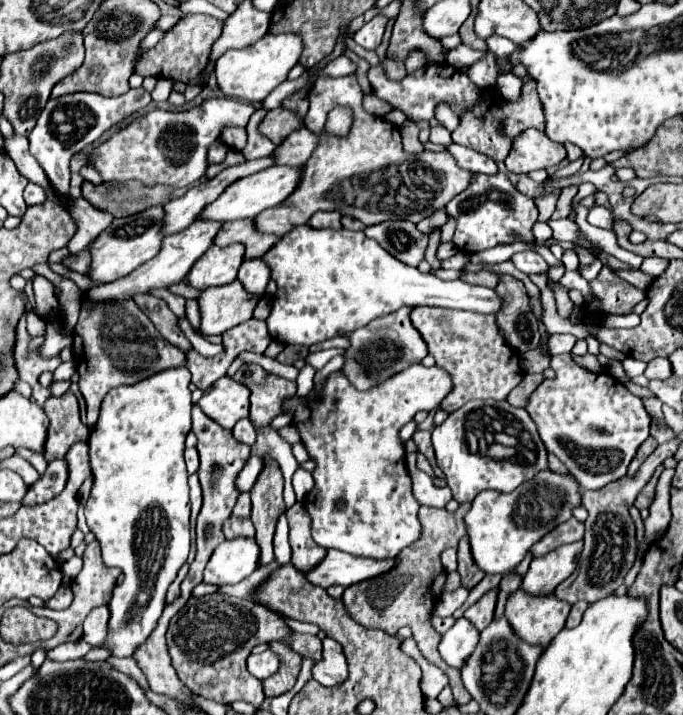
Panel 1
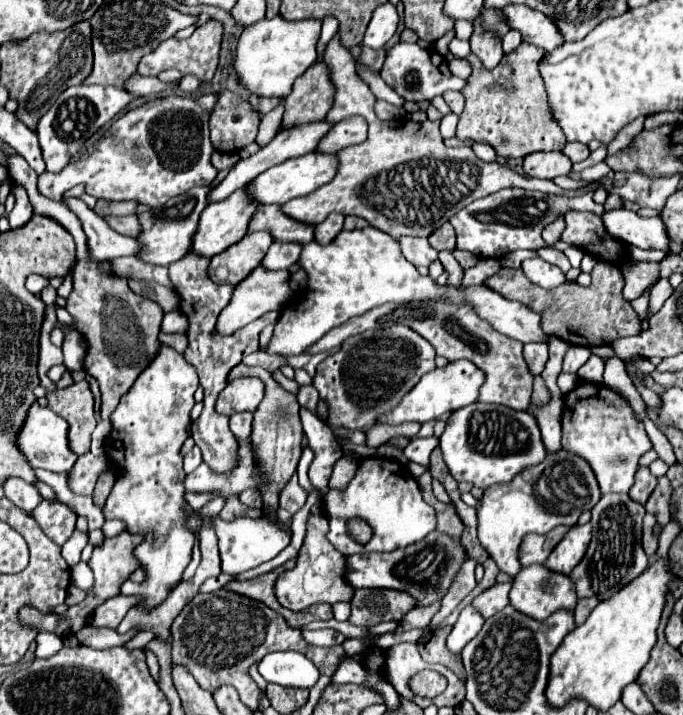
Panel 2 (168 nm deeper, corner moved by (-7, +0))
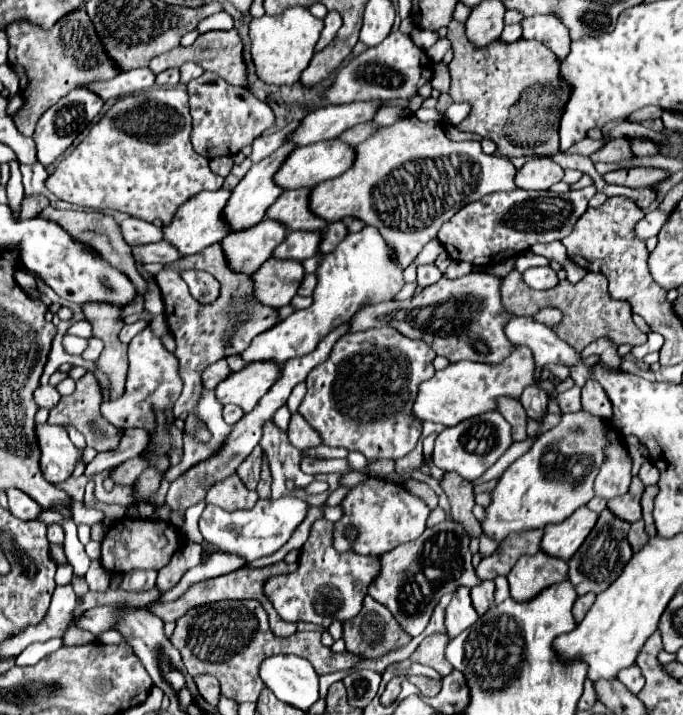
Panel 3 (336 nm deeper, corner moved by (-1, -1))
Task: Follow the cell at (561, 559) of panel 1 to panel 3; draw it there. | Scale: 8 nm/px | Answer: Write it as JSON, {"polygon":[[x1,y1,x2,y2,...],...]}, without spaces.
{"polygon":[[580,507,578,511,574,511,570,519,566,519,566,523,546,527,544,539,542,539,542,551,546,555,568,561,584,543,596,519,598,519,598,513,590,511,588,507]]}

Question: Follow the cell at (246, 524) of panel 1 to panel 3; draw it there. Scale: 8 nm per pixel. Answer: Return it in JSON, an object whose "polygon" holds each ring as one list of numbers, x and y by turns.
{"polygon":[[236,475,224,479,224,483,216,483,206,495,206,505,216,505,222,507,224,511,252,509,256,501,258,501,256,491,248,491]]}

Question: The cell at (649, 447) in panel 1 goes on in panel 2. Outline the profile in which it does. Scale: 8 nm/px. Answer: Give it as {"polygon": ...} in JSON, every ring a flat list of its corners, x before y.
{"polygon":[[640,468,638,472,636,472,636,482,634,482,634,486,630,488,630,498,634,500,634,502,640,502,642,506,646,504,646,500,648,500,648,496,652,494,652,490,656,488,656,478,650,474,650,470,648,468]]}

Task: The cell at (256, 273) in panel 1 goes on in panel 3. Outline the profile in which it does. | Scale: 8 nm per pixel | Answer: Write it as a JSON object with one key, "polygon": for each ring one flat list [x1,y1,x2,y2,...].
{"polygon":[[288,231,284,241,274,249,272,257,298,261,314,257,318,253,318,237,320,237,318,231,314,235,300,235,300,231]]}

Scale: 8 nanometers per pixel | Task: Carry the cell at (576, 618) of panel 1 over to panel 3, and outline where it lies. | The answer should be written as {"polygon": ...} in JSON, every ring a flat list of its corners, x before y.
{"polygon":[[586,593,586,595,582,595,582,597,576,599,576,603,574,603,574,621,576,623,580,623,584,619,584,615,588,613,588,609,592,607,594,599,596,599,594,593]]}

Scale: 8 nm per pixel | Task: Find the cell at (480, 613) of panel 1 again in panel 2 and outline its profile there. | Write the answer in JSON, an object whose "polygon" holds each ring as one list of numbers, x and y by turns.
{"polygon":[[510,582,494,584,492,588,478,594,472,604,476,606,476,610,480,610,480,614,484,618,490,618,492,614,496,614,498,610,502,610,508,604,508,592,510,592]]}

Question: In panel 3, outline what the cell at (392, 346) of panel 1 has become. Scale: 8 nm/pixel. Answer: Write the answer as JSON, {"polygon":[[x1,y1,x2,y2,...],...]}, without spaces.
{"polygon":[[382,327,362,333,346,333,332,347,330,357,314,367,306,377,308,393,300,403,298,411,304,419,322,435,328,447,346,447,350,451,360,451,368,461,372,459,400,459,412,451,422,433,422,421,410,417,412,401,416,399,418,385,434,375,434,351,422,341,406,339,402,333]]}

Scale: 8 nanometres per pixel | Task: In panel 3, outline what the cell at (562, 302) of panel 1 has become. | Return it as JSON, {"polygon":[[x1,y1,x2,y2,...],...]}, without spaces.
{"polygon":[[530,267,524,273,524,281,532,287,532,289,550,289,558,283,556,273,552,271,552,267]]}

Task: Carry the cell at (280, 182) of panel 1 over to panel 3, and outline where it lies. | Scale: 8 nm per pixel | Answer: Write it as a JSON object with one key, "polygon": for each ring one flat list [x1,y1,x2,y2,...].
{"polygon":[[338,139,326,141,326,143,312,143,310,147,298,147,294,149,286,161,280,165,280,169,274,175,274,183,288,191,288,189,300,189,300,187,314,187,322,181,334,179,342,175,354,161,354,149,346,143,340,143]]}

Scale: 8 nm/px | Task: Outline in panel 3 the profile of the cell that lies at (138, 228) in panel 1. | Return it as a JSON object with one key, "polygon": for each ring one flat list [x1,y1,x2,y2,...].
{"polygon":[[226,189,202,191,202,193,194,195,192,199,188,199,186,203,182,203,176,209,172,221,162,227,164,241,172,243,172,247,176,247,180,255,194,255,212,243,220,243,220,239,228,235,228,229,222,223,222,207,226,205,228,197,230,197,230,191,226,191]]}

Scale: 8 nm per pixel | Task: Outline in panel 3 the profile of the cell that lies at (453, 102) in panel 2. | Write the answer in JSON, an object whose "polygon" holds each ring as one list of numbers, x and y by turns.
{"polygon":[[438,63,434,67,434,79,432,79,432,89,438,89,440,93,448,93,450,91,450,75,448,75,448,67]]}

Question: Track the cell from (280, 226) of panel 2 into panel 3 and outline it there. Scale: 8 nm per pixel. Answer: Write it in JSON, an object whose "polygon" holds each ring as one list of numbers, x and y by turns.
{"polygon":[[306,189,284,191,266,211,266,219,282,223,288,231,322,231,328,223,308,209]]}

